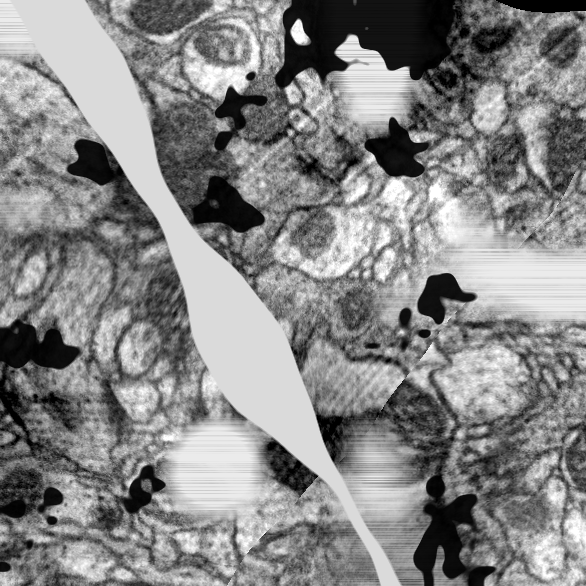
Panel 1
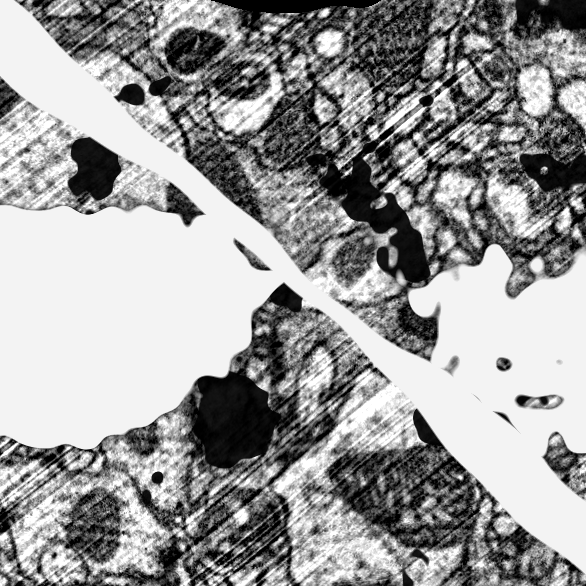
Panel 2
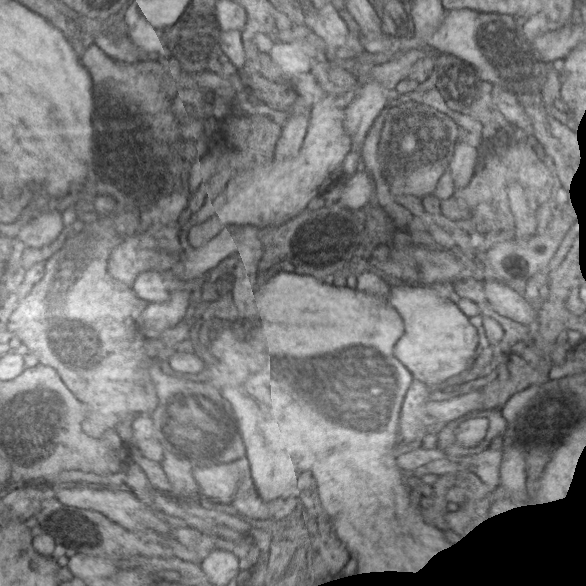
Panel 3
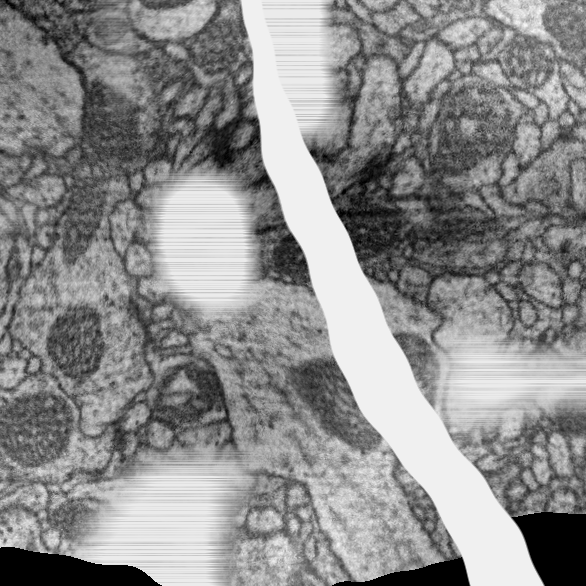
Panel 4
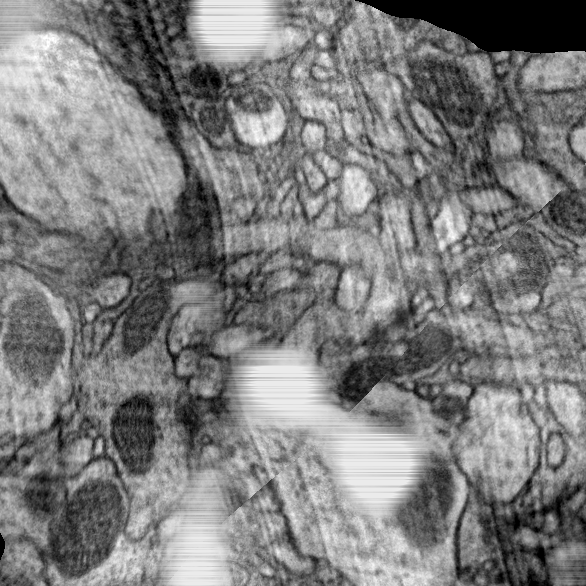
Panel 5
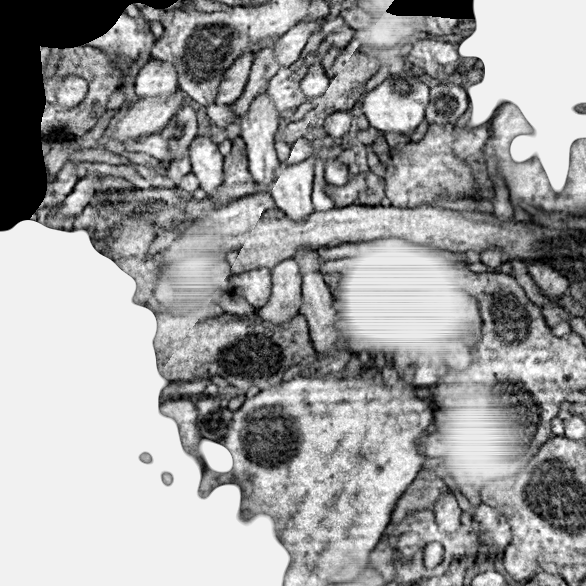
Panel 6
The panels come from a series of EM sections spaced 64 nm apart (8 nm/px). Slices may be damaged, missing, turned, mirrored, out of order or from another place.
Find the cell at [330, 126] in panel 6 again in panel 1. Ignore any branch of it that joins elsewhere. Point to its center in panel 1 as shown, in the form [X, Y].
[294, 95]

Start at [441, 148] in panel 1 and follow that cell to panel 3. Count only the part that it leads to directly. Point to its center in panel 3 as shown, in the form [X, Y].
[421, 72]

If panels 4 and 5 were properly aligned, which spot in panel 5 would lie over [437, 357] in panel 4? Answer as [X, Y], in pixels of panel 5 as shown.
[458, 480]

